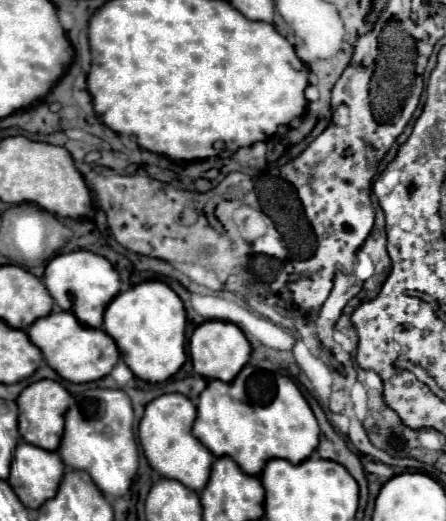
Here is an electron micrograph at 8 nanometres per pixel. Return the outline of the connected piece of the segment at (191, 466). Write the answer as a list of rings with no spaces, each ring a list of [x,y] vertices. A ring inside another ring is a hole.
[[[162,394],[146,406],[144,416],[138,424],[138,438],[148,464],[160,476],[170,476],[172,480],[186,484],[186,488],[200,492],[210,476],[210,466],[214,456],[202,442],[198,442],[192,436],[194,418],[196,418],[196,408],[190,402],[190,398],[186,398],[184,394]]]

